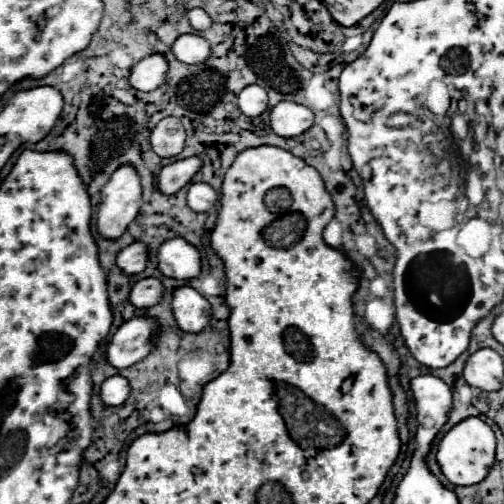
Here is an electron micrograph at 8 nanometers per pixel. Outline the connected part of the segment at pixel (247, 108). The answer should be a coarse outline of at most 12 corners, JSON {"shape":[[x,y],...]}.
{"shape":[[258,84],[238,94],[246,116],[260,116],[268,108],[268,96]]}

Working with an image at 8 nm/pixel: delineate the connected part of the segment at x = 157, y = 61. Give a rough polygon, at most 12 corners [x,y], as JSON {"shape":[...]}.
{"shape":[[162,54],[140,60],[130,72],[130,86],[156,90],[166,78]]}

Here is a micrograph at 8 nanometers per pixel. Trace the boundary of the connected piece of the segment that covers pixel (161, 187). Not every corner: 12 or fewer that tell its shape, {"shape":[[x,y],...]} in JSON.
{"shape":[[198,158],[166,164],[158,172],[158,192],[176,194],[200,168]]}

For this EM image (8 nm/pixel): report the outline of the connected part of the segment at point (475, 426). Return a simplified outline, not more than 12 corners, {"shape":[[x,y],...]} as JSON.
{"shape":[[480,418],[440,440],[436,462],[454,486],[482,482],[496,438]]}

